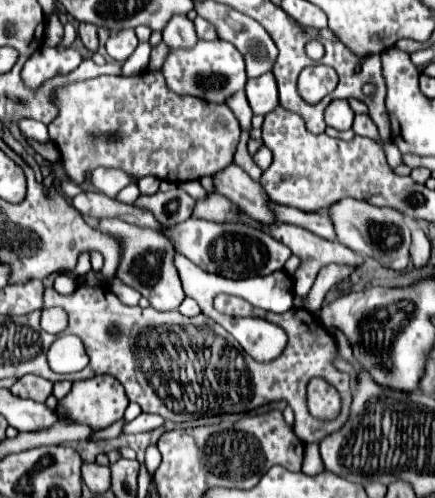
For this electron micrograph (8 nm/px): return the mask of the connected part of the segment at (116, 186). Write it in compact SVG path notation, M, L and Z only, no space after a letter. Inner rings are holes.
M95 168L91 174L89 174L89 180L93 184L95 190L99 190L101 194L107 194L107 196L115 196L121 188L125 188L127 184L133 182L131 176L127 176L125 172L121 170L115 170L115 168Z

